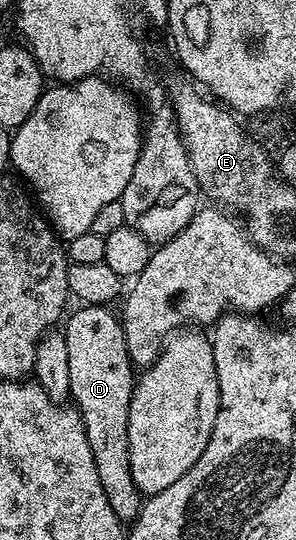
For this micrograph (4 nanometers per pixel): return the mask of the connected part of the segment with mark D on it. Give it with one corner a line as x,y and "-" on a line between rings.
83,305
78,309
80,311
66,316
67,327
62,328
69,349
71,399
85,425
85,437
89,437
89,449
93,449
97,461
97,478
101,481
101,489
105,489
109,509
117,513
119,520
133,521
145,502
129,469
129,401
137,371
129,357
123,324
116,312
114,315
107,305

